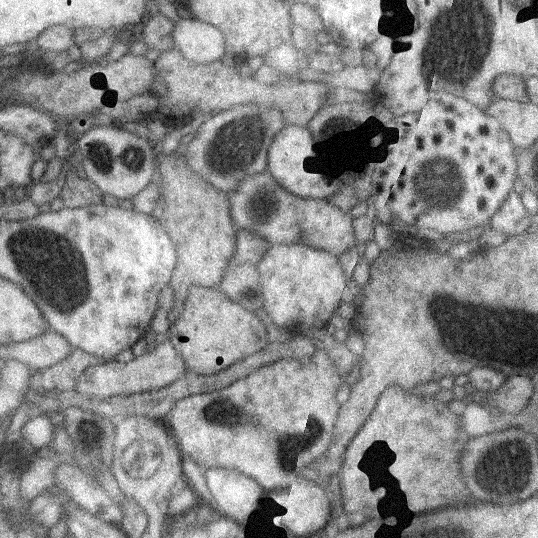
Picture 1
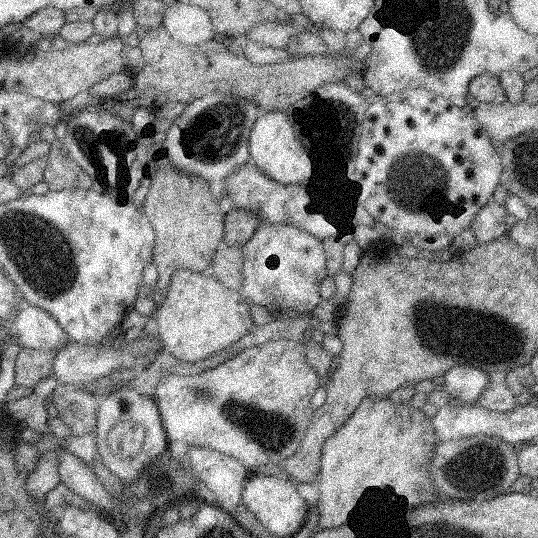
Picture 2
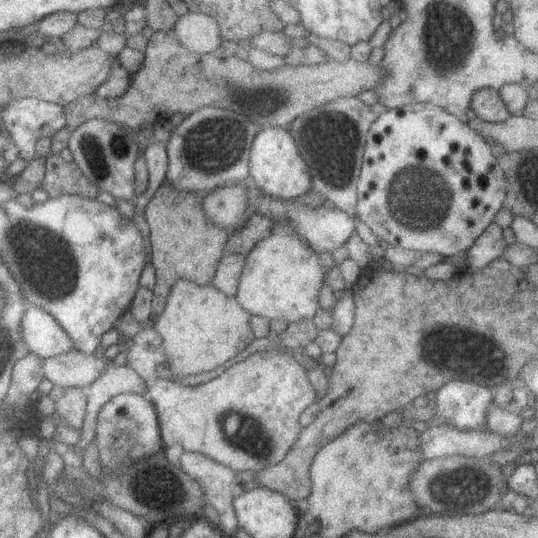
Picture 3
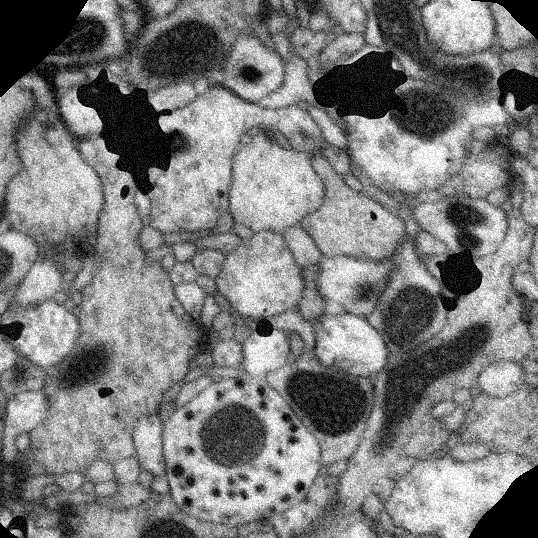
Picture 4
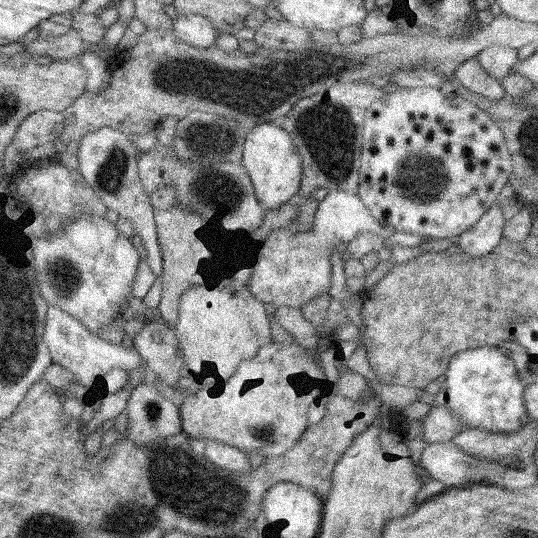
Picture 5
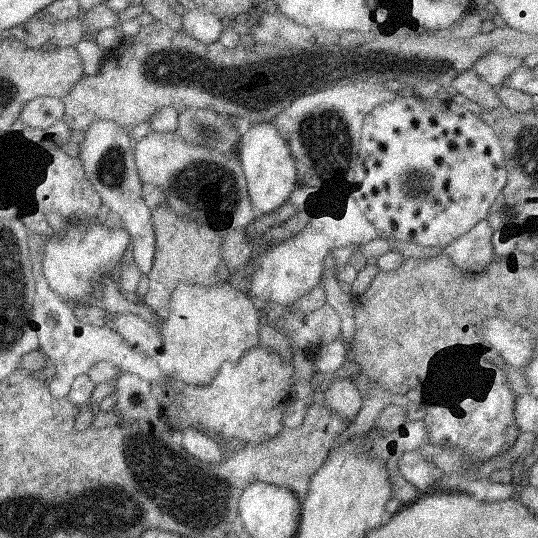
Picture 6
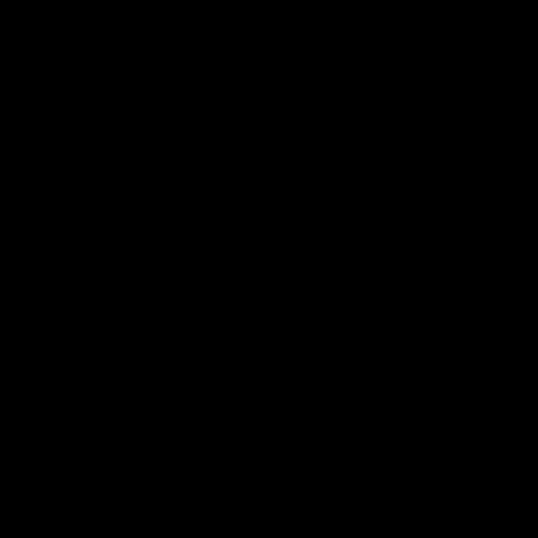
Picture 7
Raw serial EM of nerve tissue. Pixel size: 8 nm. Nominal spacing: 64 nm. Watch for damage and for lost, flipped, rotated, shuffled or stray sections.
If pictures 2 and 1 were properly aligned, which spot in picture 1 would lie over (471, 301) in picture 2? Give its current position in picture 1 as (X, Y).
(492, 301)

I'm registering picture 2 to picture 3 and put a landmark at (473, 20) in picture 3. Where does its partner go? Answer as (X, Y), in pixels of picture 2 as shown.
(465, 4)

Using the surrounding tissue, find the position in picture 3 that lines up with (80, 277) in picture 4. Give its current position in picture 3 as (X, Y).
(399, 417)

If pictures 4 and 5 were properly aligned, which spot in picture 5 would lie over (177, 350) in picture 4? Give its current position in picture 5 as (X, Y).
(401, 277)

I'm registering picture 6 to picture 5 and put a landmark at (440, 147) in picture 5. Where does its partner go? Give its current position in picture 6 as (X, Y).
(437, 154)

